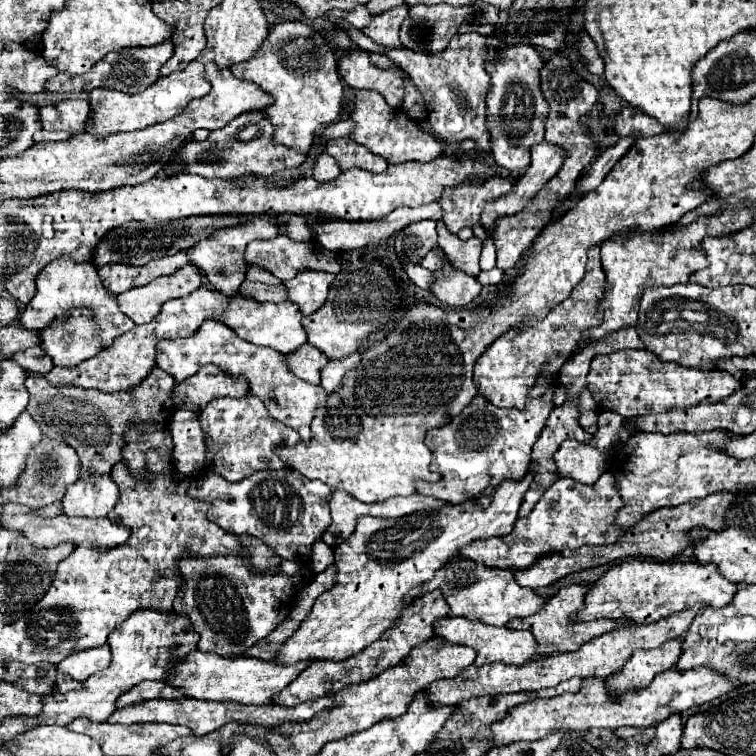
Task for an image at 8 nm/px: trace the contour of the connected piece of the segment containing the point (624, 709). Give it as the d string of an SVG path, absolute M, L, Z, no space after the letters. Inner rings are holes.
M671 668L655 676L655 680L643 688L643 692L627 692L627 696L619 696L619 700L611 700L607 696L605 678L599 680L597 676L589 676L583 680L581 690L575 694L557 696L557 698L539 698L533 702L525 702L509 710L509 716L503 722L491 724L491 742L493 746L507 746L519 740L539 740L551 732L587 732L587 730L601 730L609 728L615 730L619 726L651 726L663 722L673 712L683 712L691 706L705 704L721 694L727 694L741 686L739 682L731 682L723 674L711 668L693 668L693 670L677 670Z

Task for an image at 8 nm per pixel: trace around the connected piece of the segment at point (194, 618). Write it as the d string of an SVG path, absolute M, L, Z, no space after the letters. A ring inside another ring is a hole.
M187 556L187 560L179 560L179 570L179 576L183 576L183 584L179 586L179 596L175 596L175 612L185 614L193 622L195 632L201 636L197 644L201 652L215 652L219 656L239 656L243 650L251 648L251 644L257 644L269 632L273 632L287 618L287 612L291 612L291 600L295 600L295 592L291 592L291 580L287 580L287 576L279 576L279 572L263 572L263 576L259 576L259 572L251 572L251 568L247 568L247 564L239 560L239 556Z

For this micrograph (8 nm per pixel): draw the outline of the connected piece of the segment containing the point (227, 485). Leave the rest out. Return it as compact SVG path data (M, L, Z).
M291 468L255 472L255 474L251 474L249 478L241 480L241 482L227 482L219 474L205 472L205 474L195 476L191 480L191 488L187 492L195 500L203 500L203 502L209 502L211 504L211 508L207 512L207 518L211 522L215 522L217 526L221 526L225 532L231 532L231 534L247 534L247 536L259 538L271 550L275 550L281 558L295 560L299 564L305 564L309 560L313 542L319 540L323 536L323 532L329 528L329 524L331 524L331 516L329 516L331 488L327 484L319 482L319 480L313 480L311 482L311 480L307 480L305 476L301 476L299 472L295 472Z

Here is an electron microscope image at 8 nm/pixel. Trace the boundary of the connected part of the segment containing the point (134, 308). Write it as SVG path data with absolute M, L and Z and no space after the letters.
M185 264L171 276L155 278L153 282L131 288L117 296L117 304L125 316L135 324L145 324L155 318L161 304L171 298L181 298L201 286L201 272L193 264Z

